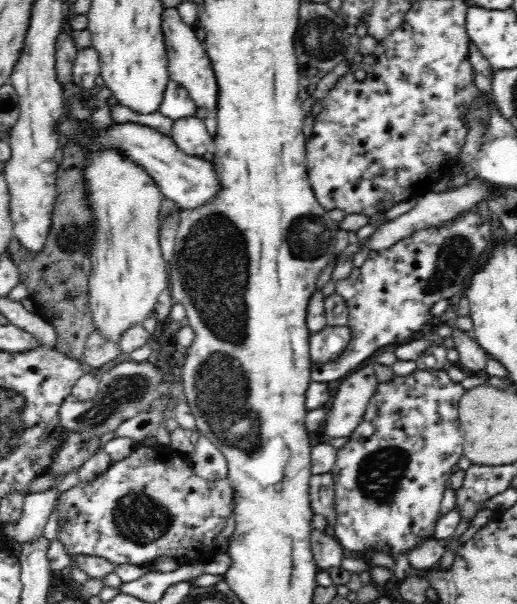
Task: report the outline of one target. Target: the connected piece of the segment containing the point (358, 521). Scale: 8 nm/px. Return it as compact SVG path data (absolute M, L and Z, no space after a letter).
M445 368L441 370L433 370L427 372L426 370L416 369L414 372L406 376L396 375L393 380L386 383L380 383L376 388L377 392L369 401L368 409L366 410L362 423L357 426L356 431L353 432L349 441L342 447L335 449L336 460L332 469L329 471L334 480L334 489L336 496L336 523L330 529L332 535L339 541L339 544L347 550L353 552L366 549L376 551L377 553L384 553L392 557L405 550L413 550L419 546L427 538L432 539L438 517L440 516L440 504L443 500L443 492L445 492L449 476L451 476L453 466L459 462L459 459L464 456L464 434L461 431L458 404L465 392L465 388L460 384L456 384L451 380Z

